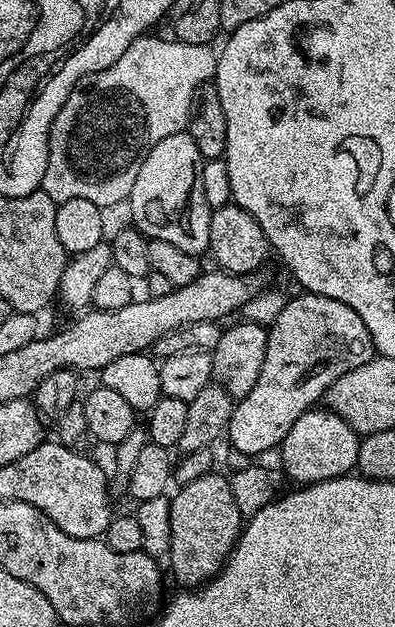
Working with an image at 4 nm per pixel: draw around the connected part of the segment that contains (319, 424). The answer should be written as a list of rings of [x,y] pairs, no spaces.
[[[317,410],[304,411],[299,421],[291,425],[291,430],[287,433],[287,437],[283,437],[279,448],[281,463],[297,485],[338,479],[340,475],[350,474],[357,465],[362,436],[358,435],[355,429],[351,429],[351,425],[343,421],[343,417],[339,417],[333,411]]]

